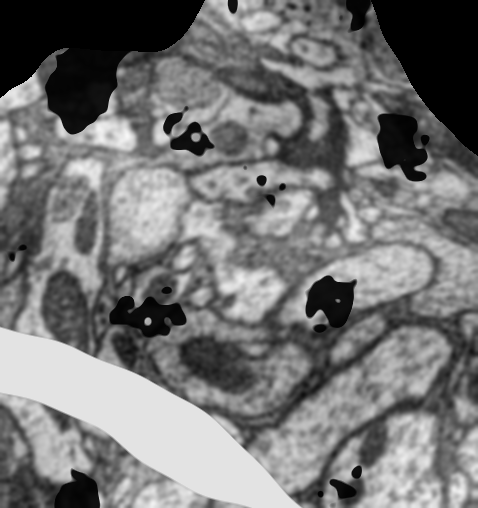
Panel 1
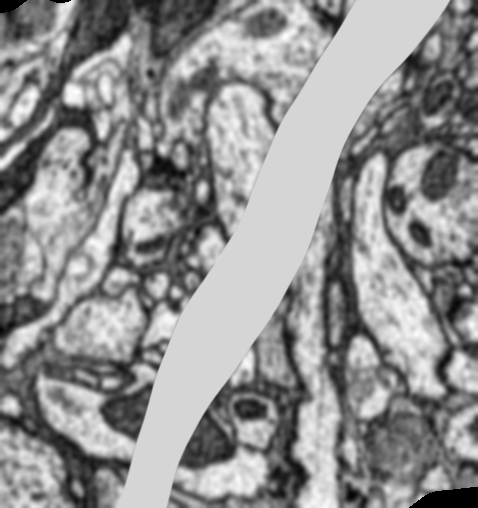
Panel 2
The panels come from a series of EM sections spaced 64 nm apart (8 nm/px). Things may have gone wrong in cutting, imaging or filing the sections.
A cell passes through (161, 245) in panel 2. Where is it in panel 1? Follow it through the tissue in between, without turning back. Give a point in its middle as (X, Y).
(279, 215)

